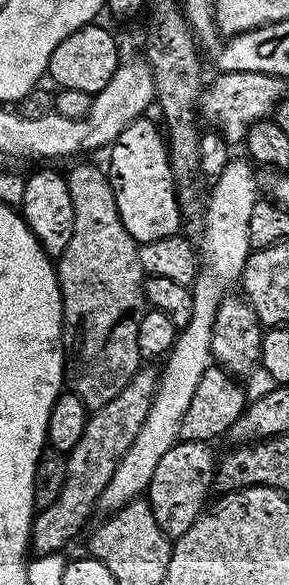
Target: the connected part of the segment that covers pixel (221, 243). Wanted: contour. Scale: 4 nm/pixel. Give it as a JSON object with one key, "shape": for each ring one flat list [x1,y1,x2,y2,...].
{"shape":[[237,158,230,159,229,165,223,170,223,174,212,181,213,193,208,193,203,217,203,231,199,237,199,271,196,280,191,285,193,293,193,305,191,306,191,320,185,328,180,329,177,341,168,356,164,357,163,365,157,381,157,393,153,395,151,410,147,410,147,418,143,418,143,426,139,426,139,434,135,434,135,442,131,442,131,450,121,455,120,462,115,466,115,474,111,474,111,480,103,490,99,499,99,508,102,513,108,514,119,511,123,506,138,499,148,489,151,482,151,474,155,474,155,466,159,458,171,450,171,446,178,443,181,435,181,423,183,414,187,414,187,406,191,406,191,398,195,398,195,386,199,386,199,378,211,367,211,334,217,308,226,295,228,284,236,285,241,278,241,271,250,254,249,239,247,238,247,221,251,215,251,206,259,199,257,186,253,182,253,172]]}

